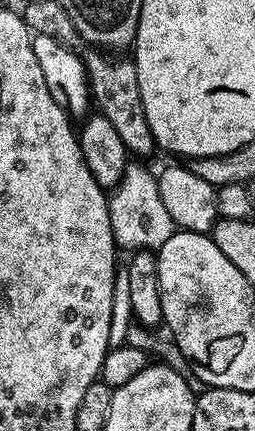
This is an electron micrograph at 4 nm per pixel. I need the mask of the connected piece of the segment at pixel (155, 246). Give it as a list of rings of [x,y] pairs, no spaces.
[[[130,161],[124,168],[120,183],[112,189],[109,196],[109,215],[114,242],[127,250],[146,250],[155,252],[176,233],[177,227],[171,214],[163,203],[160,183],[138,161]]]

